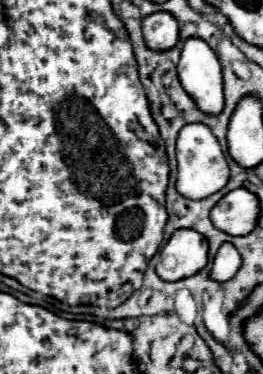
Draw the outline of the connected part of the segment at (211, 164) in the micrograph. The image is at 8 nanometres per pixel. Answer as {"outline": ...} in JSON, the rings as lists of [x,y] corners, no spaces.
{"outline":[[[188,123],[180,129],[176,139],[176,161],[178,161],[176,191],[188,199],[204,199],[220,191],[228,183],[230,167],[226,163],[226,157],[218,145],[218,139],[204,123]]]}

